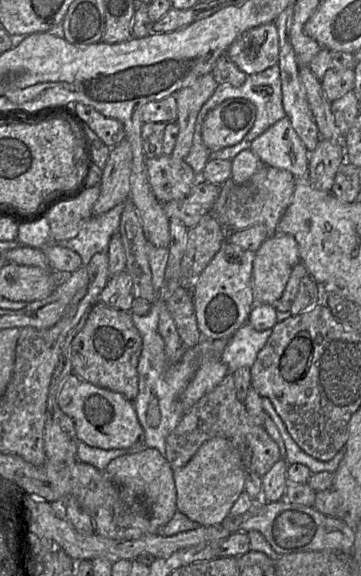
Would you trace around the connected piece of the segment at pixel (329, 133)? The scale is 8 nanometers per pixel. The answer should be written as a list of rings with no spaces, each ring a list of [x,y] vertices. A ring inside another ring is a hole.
[[[300,65],[299,76],[320,136],[328,140],[342,140],[331,110],[331,102],[324,93],[321,80],[312,73],[309,66]]]

